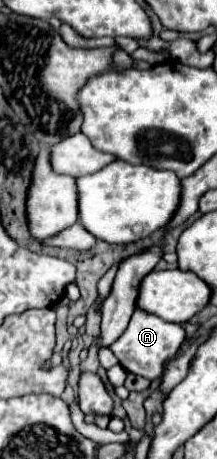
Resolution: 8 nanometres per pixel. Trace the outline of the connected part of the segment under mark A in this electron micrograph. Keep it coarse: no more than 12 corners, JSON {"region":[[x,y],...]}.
{"region":[[135,310],[109,348],[153,380],[185,340],[181,324]]}

